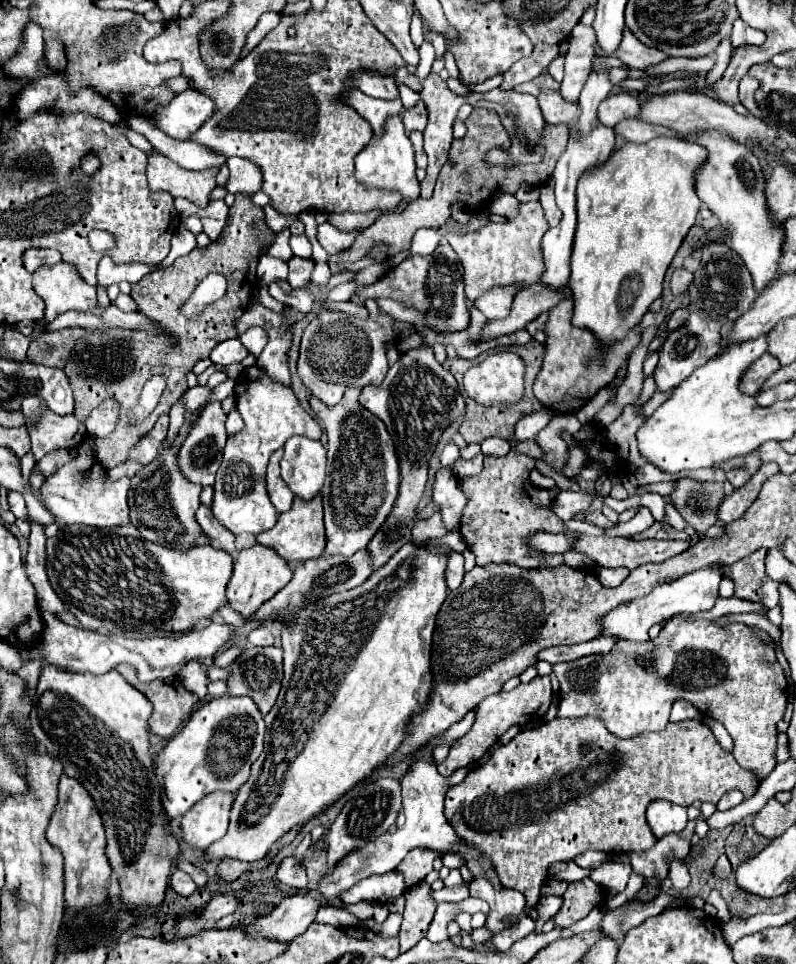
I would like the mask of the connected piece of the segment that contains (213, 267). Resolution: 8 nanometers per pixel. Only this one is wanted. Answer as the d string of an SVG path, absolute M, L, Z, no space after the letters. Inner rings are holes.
M235 194L235 204L229 210L227 224L221 236L205 248L195 248L187 256L181 256L173 262L173 268L155 270L143 276L131 288L131 298L137 302L139 312L157 320L161 328L169 334L179 338L179 344L169 348L165 340L159 336L149 336L149 332L89 332L85 328L65 328L55 332L45 332L41 338L31 342L29 360L45 366L57 366L69 372L73 394L75 394L75 416L85 422L89 412L101 404L105 398L115 398L121 404L121 422L113 436L105 440L95 440L99 462L105 468L113 468L125 462L129 448L143 436L161 414L167 414L171 406L181 398L187 390L185 374L193 368L193 364L201 358L207 358L209 352L223 340L235 338L233 322L247 310L253 292L259 286L257 280L257 264L263 254L269 252L269 246L275 242L275 232L265 222L265 212L261 206L251 202L249 194ZM207 274L223 274L227 278L227 294L211 304L199 318L187 320L181 314L181 304L191 296L193 288L207 276ZM153 376L165 376L167 386L163 390L163 398L151 412L151 416L139 424L131 424L129 412L139 402L141 390L145 382Z

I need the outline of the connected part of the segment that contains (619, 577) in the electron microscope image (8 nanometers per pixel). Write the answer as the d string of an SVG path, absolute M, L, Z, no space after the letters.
M597 568L595 574L605 586L619 586L629 576L629 570L627 568Z

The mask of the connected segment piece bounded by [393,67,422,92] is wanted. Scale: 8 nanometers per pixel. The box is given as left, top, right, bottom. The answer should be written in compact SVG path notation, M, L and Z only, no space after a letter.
M406 67L399 68L393 73L397 86L405 84L415 92L420 92L422 88L421 81L413 74L410 74Z

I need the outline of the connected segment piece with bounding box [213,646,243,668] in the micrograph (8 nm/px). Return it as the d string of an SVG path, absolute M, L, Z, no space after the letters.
M231 646L229 650L225 650L223 654L219 654L219 656L215 656L215 660L213 660L213 666L219 666L219 668L225 668L225 666L229 666L239 654L241 654L243 650L241 648L237 648L237 646Z

